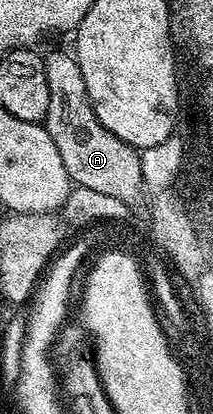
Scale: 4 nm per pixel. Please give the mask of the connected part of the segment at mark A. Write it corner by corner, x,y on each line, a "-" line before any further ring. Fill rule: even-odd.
69,49
47,53
44,72
48,75
48,112
44,125
48,136
52,136
52,144
60,151
60,160
64,160
71,183
115,196
120,201
126,198
126,184
134,194
140,193
142,186
144,190
141,153
112,136
112,132
96,120
96,112
88,100
88,88
84,88
84,72
80,72
73,53

